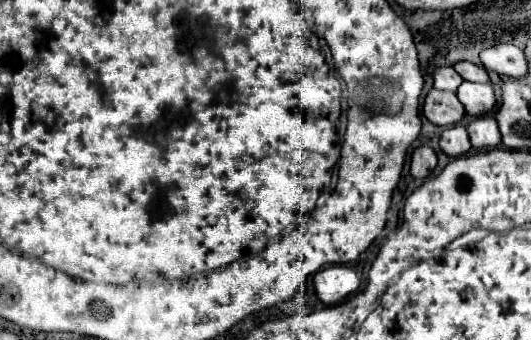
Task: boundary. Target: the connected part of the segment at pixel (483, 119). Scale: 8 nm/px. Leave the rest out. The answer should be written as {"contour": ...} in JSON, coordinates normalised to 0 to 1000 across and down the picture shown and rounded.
{"contour":[[[928,335],[891,347],[891,359],[879,371],[879,388],[883,388],[883,406],[887,406],[895,441],[936,435],[944,424],[940,371],[936,371],[936,353]]]}

